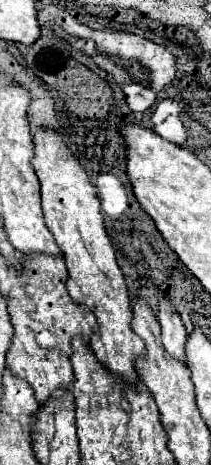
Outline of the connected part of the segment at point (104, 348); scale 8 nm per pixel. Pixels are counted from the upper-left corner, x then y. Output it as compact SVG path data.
M36 130L32 166L42 186L42 210L46 226L66 258L68 293L96 317L98 328L90 336L90 346L98 360L108 366L108 370L114 370L114 374L124 378L126 382L136 382L138 374L134 368L134 360L144 352L144 342L130 328L132 310L128 288L116 262L116 252L104 228L96 190L90 184L84 166L76 160L76 156L70 154L66 138L58 130Z

